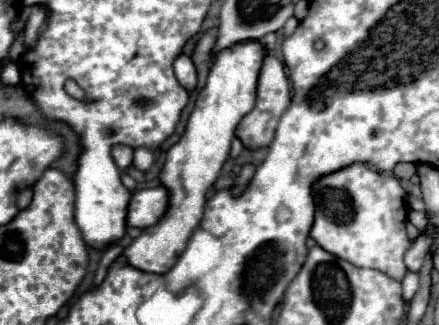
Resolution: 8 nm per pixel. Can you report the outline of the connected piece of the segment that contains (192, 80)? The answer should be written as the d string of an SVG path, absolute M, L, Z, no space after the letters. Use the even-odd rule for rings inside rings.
M182 53L182 55L178 55L174 59L174 73L176 73L178 83L184 89L188 89L188 91L194 89L194 85L196 85L196 67L194 67L194 63L192 63L192 59L188 55Z

